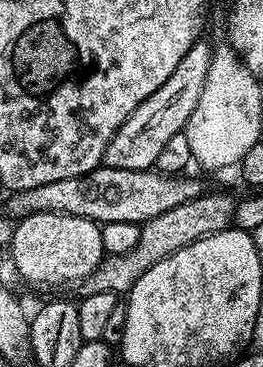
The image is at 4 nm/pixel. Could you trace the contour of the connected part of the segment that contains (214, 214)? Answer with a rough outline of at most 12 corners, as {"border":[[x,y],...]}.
{"border":[[209,190],[140,224],[81,296],[128,292],[158,261],[233,226],[237,200]]}

